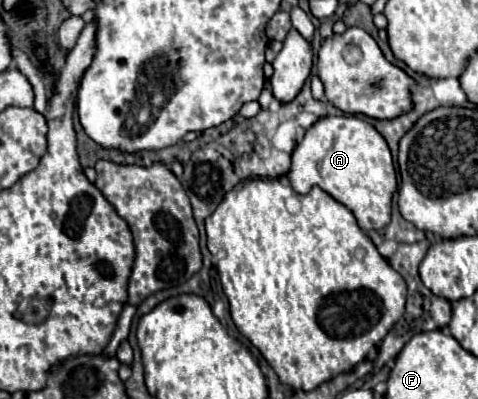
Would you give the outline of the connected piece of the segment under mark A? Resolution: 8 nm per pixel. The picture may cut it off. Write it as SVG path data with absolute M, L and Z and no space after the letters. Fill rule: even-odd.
M339 115L339 117L323 117L315 125L311 125L303 137L303 141L295 147L291 155L291 169L289 181L297 193L307 193L313 185L319 185L327 191L333 199L343 203L355 217L363 231L383 229L391 219L391 199L397 189L397 175L391 159L391 151L387 147L385 137L373 129L371 123L353 115Z

